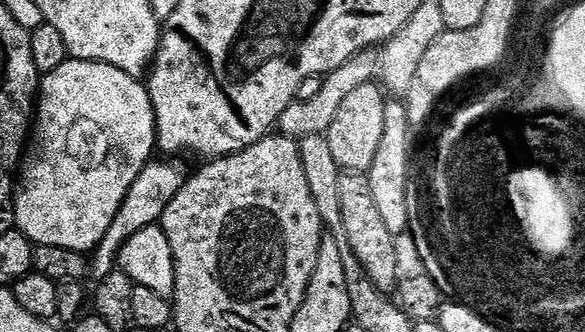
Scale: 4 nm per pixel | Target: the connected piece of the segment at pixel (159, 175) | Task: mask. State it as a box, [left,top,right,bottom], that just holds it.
[89,158,185,281]

